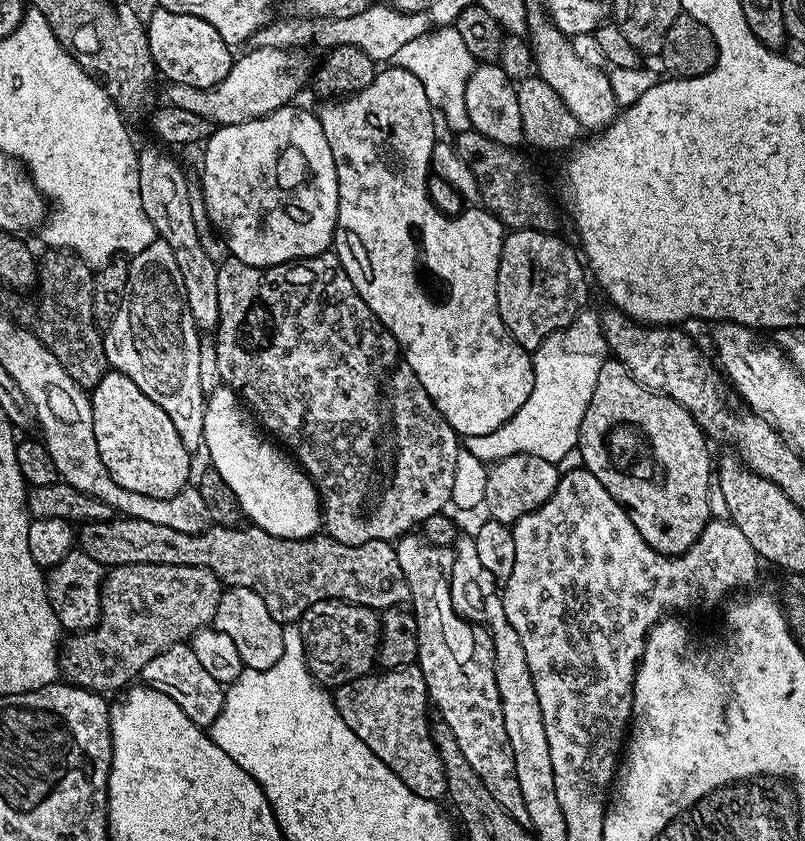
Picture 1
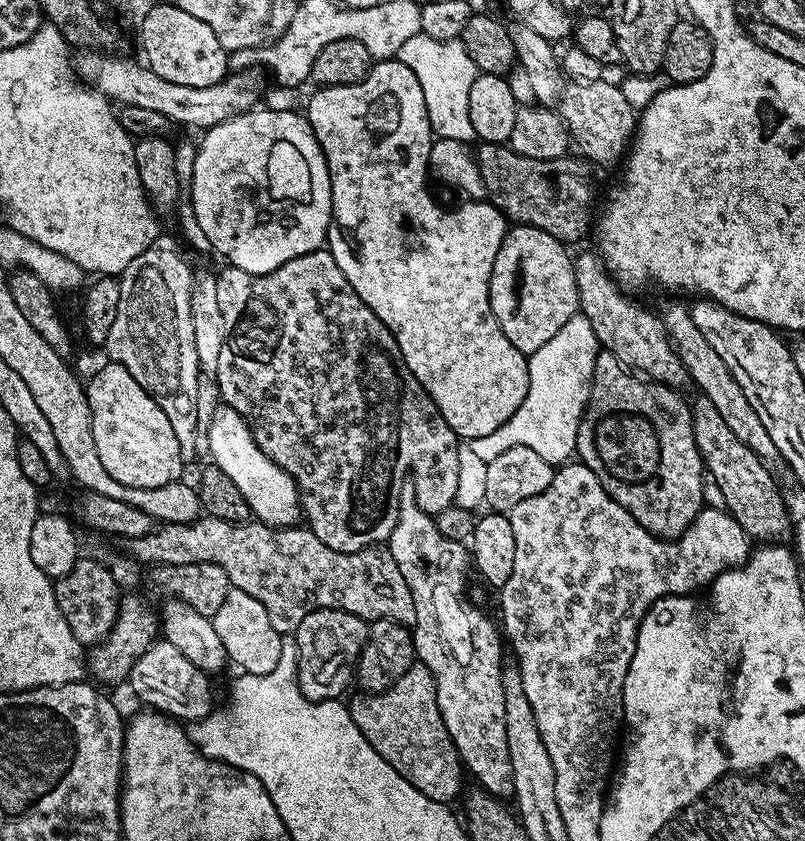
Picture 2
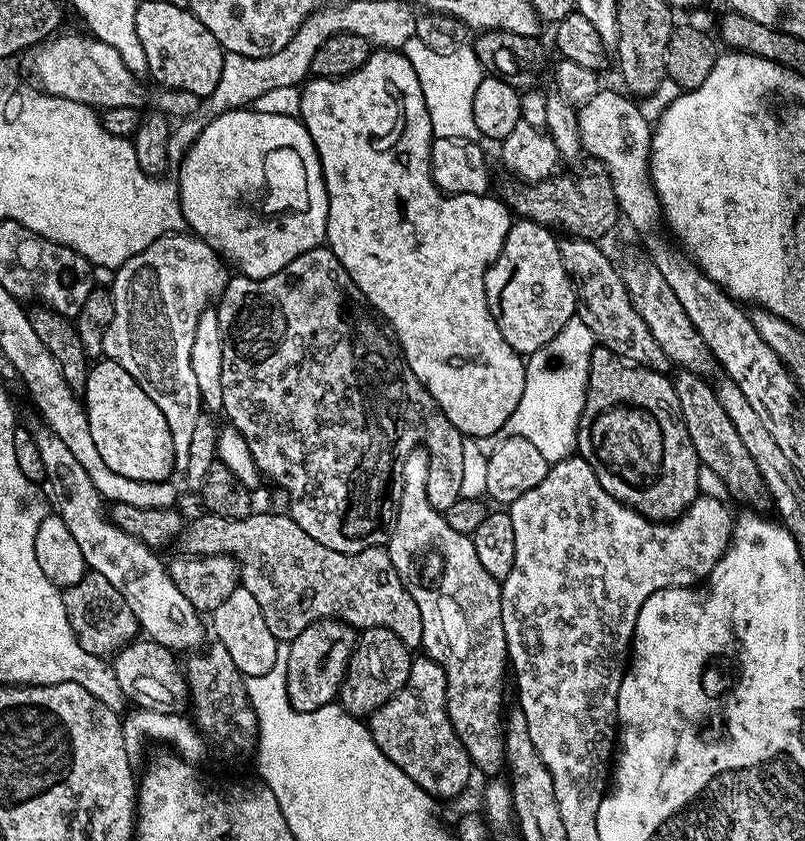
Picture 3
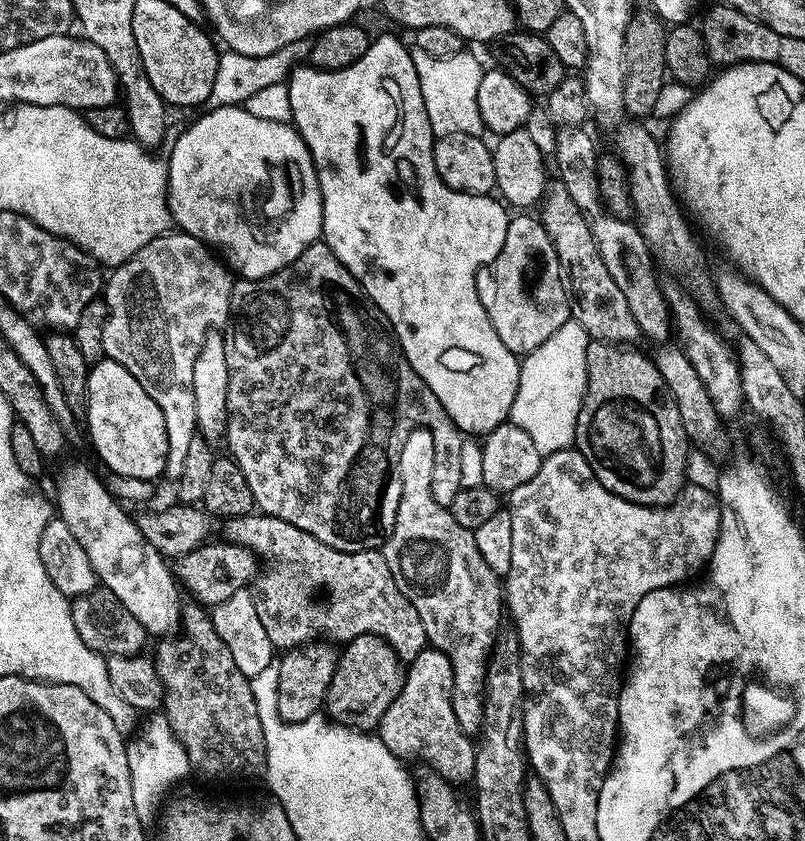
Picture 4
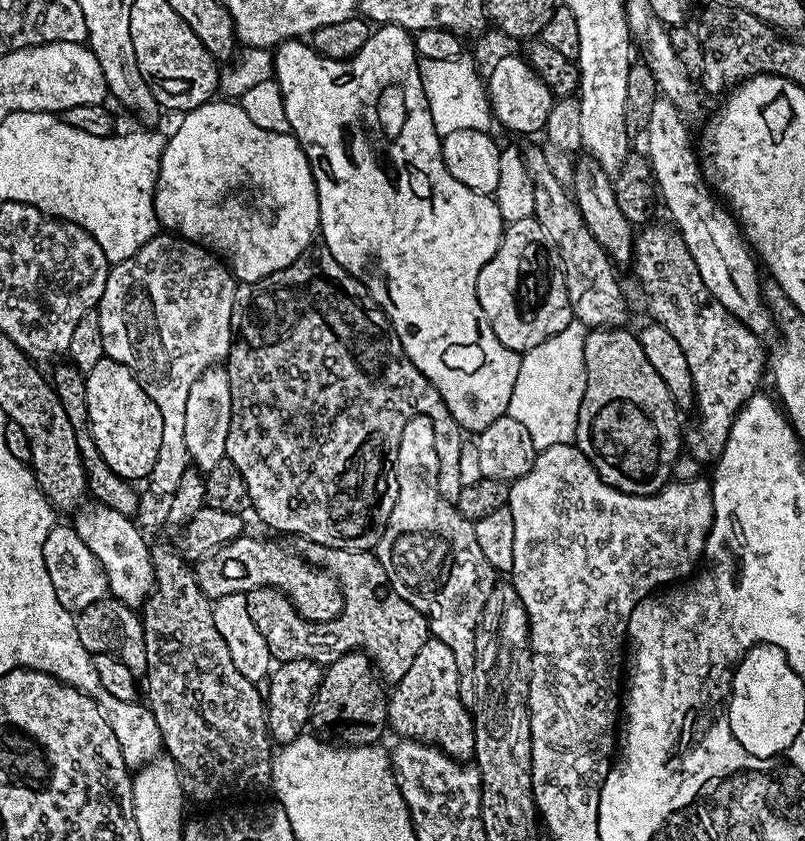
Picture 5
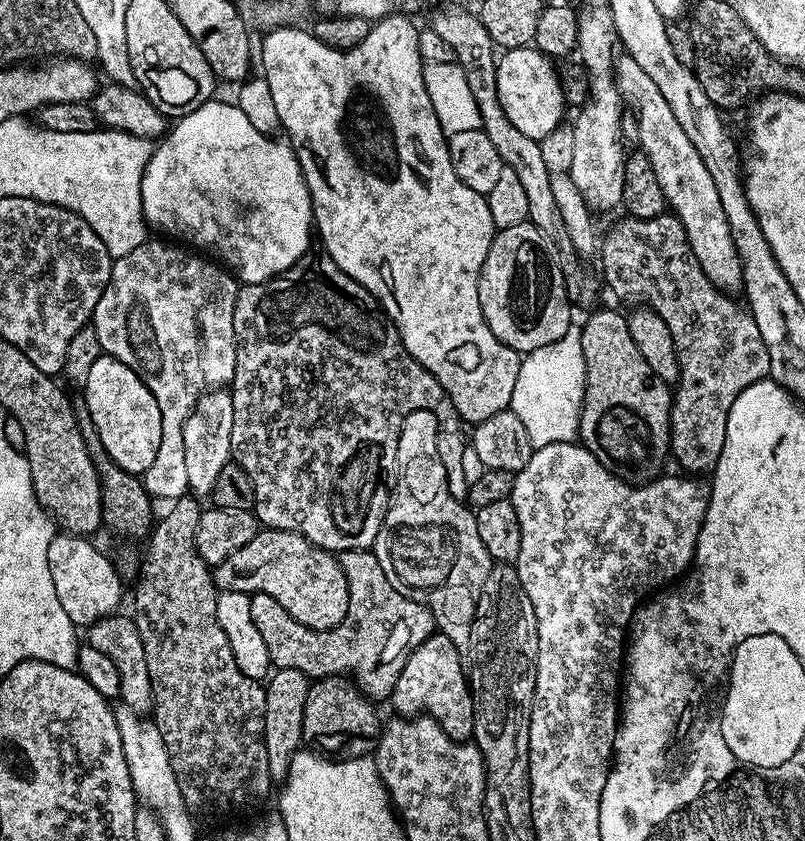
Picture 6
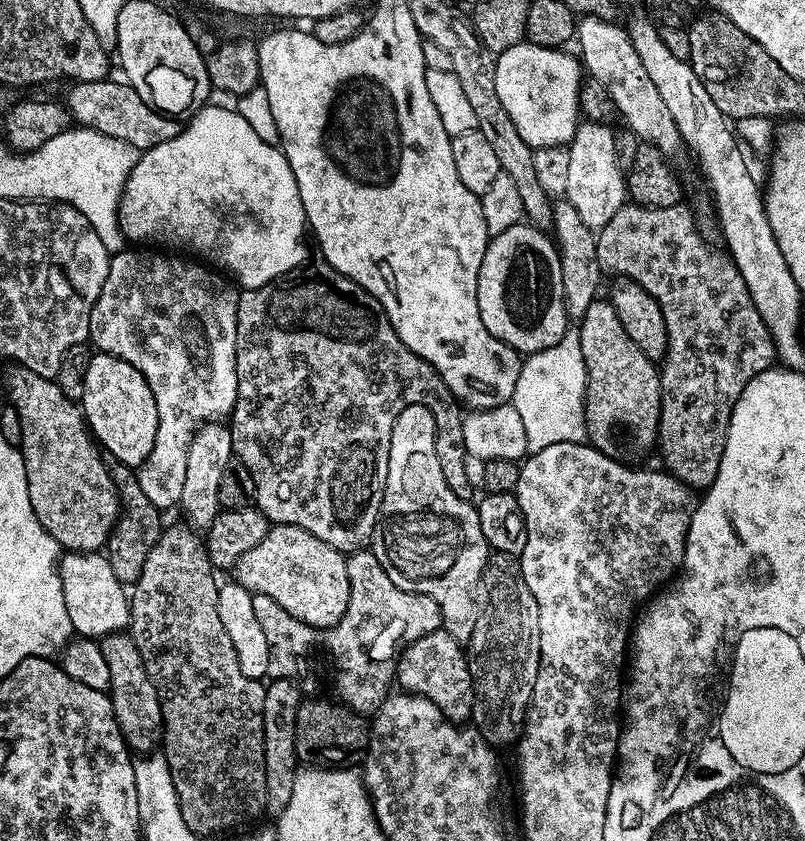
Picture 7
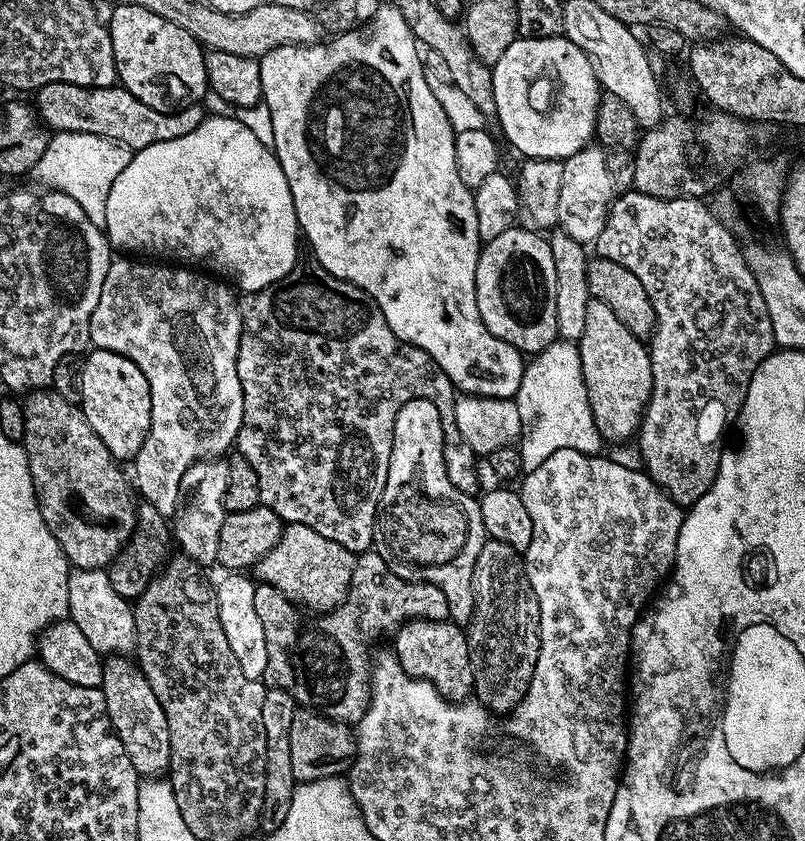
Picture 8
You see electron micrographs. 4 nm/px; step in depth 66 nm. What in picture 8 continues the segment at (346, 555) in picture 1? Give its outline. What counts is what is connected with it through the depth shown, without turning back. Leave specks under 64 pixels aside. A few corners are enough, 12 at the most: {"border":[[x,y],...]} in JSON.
{"border":[[357,555],[347,600],[309,618],[269,584],[254,607],[267,683],[349,726],[370,703],[364,640],[449,619],[438,586]]}

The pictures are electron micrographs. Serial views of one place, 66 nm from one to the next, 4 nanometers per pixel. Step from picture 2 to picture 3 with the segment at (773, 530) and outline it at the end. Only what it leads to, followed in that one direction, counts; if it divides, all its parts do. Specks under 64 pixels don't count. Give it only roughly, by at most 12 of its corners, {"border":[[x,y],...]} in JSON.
{"border":[[693,372],[671,377],[701,465],[732,500],[756,506],[764,479],[718,402]]}

